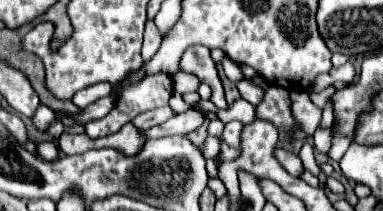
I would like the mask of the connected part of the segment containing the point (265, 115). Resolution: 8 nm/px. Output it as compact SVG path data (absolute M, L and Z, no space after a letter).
M269 86L265 92L265 98L261 100L261 104L257 104L255 112L257 112L257 118L269 120L277 126L281 142L293 142L291 134L301 128L291 112L289 90L285 90L285 88Z

